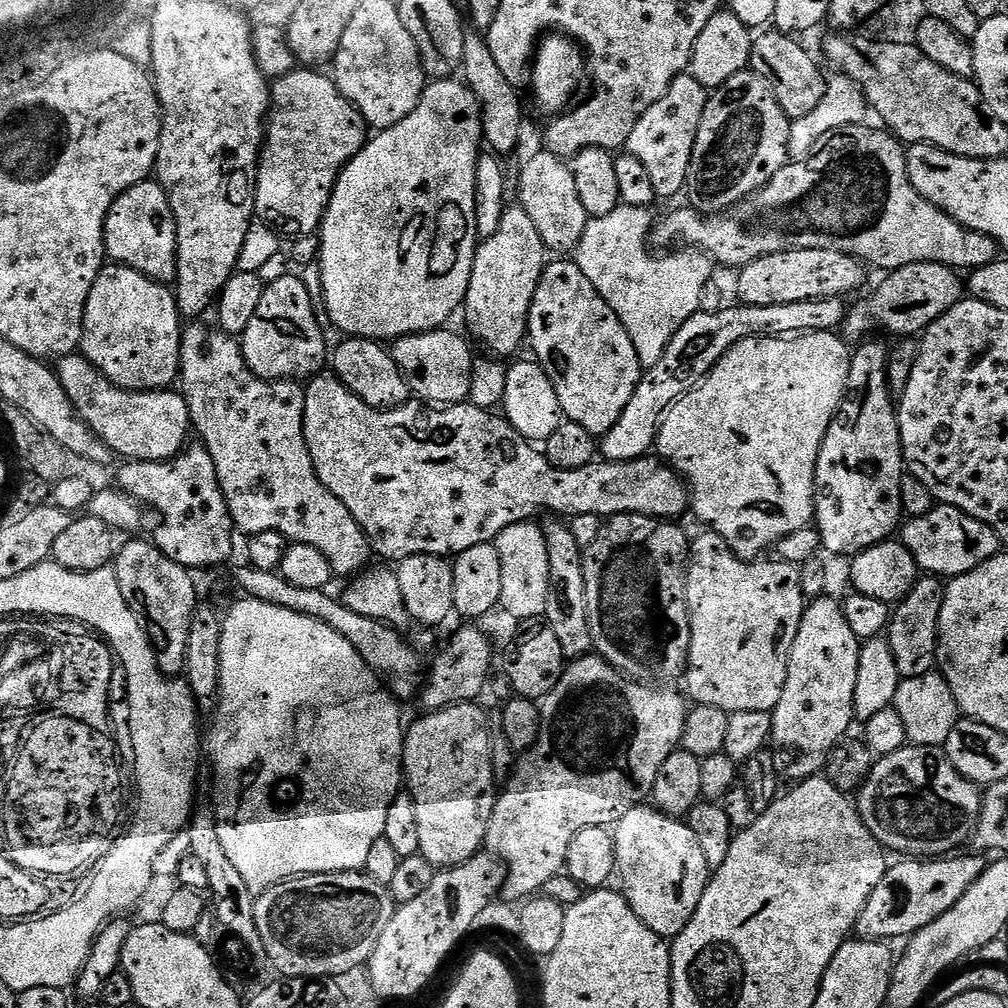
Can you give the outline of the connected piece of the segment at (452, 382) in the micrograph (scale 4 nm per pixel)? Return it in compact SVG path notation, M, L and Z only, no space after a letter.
M448 331L419 332L413 336L404 336L390 348L398 370L408 383L409 393L417 401L432 406L463 404L470 394L470 370L474 353L468 349L467 339L464 341L458 333Z

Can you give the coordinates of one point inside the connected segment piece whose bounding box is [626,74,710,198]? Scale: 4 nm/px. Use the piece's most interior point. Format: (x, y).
(663, 141)

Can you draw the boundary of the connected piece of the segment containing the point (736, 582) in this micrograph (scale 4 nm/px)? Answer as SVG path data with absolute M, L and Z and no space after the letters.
M704 530L697 540L691 541L688 549L686 594L690 618L687 695L692 695L696 704L718 706L718 710L729 714L742 710L773 712L778 698L782 698L788 655L806 607L799 567L775 558L739 560L718 533Z

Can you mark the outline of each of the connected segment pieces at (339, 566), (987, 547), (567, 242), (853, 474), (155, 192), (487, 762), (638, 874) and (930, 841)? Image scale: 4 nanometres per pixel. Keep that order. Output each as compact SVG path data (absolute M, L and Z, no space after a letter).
M200 322L189 324L192 325L183 329L180 338L178 384L188 407L191 427L195 435L196 432L200 435L199 443L213 459L233 525L248 536L274 530L291 543L322 550L322 554L326 554L326 562L330 562L333 577L351 578L363 572L369 567L371 560L368 559L373 559L372 545L350 510L346 510L346 506L326 490L314 470L304 437L304 388L294 380L263 380L250 370L237 337L219 330L211 332Z
M937 503L928 513L911 517L903 525L903 532L902 543L910 550L917 569L937 578L966 574L994 558L1002 548L998 534L986 522L978 522L978 518L970 518L970 514L949 504Z
M543 150L525 164L520 174L518 204L526 210L526 214L530 214L530 222L534 222L549 253L575 253L578 242L582 242L582 234L586 234L590 217L586 214L586 206L582 206L582 198L578 198L578 186L574 182L572 165L567 159Z
M876 338L869 339L859 345L860 349L852 352L852 369L848 375L848 391L844 393L844 400L840 403L840 409L836 411L836 416L832 419L832 425L826 430L826 438L820 447L818 462L816 463L816 514L814 517L814 527L820 534L820 543L823 551L833 552L836 556L851 558L857 556L859 552L865 552L867 548L872 548L876 544L889 539L893 535L892 531L899 529L902 524L902 511L900 505L900 483L906 475L904 466L904 452L900 449L900 422L898 419L898 408L894 403L893 393L888 391L888 375L886 366L888 365L889 345L879 344Z
M155 179L144 180L138 186L126 190L110 206L110 214L104 223L104 251L109 261L124 264L138 270L151 280L172 282L176 279L176 223L166 198L166 190Z
M476 702L454 704L450 708L429 712L412 725L409 723L404 733L402 776L418 810L419 855L424 856L436 870L464 864L477 855L484 848L490 818L494 814L498 785L491 766L490 716L480 706Z
M641 806L614 825L614 839L618 888L630 910L654 934L675 938L694 918L710 879L710 869L694 830L683 819L667 816L655 806Z
M906 746L902 750L898 750L894 754L886 754L879 757L873 763L870 774L865 778L864 783L860 785L858 791L854 796L854 803L856 806L856 813L862 818L862 822L866 826L866 830L870 830L870 834L874 834L874 838L881 846L889 853L900 852L896 854L903 854L908 858L940 858L945 854L952 854L957 851L959 844L967 845L973 832L976 831L976 823L980 817L980 801L982 799L982 792L975 784L962 774L958 774L958 770L954 770L954 766L948 761L947 755L940 748L922 748L919 746Z

